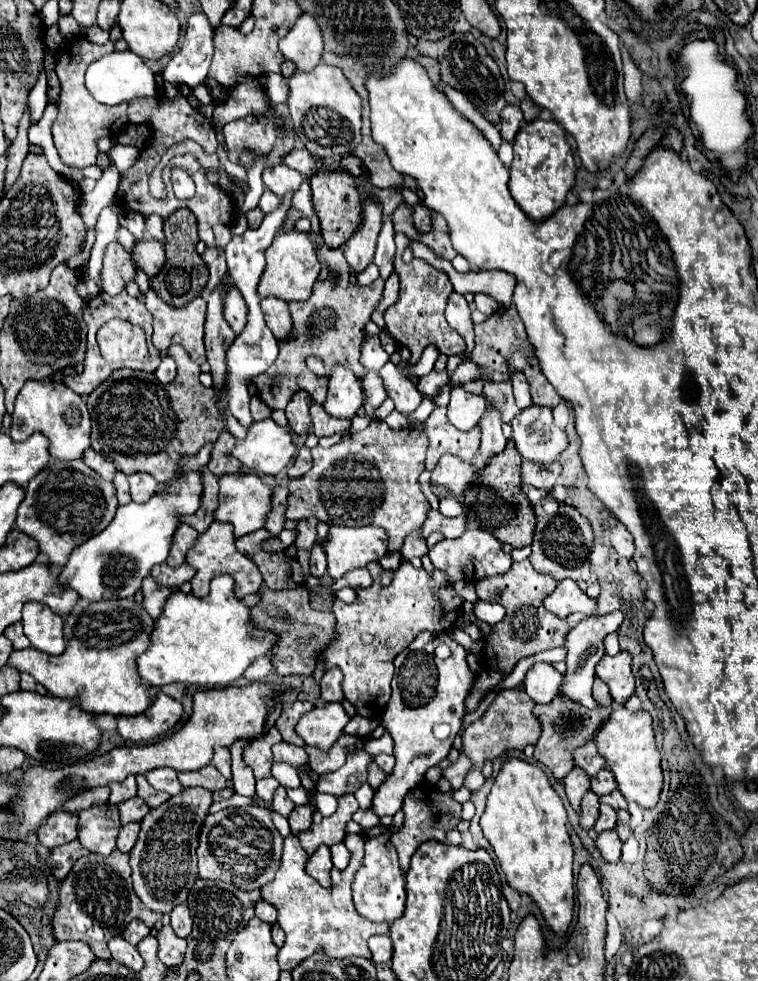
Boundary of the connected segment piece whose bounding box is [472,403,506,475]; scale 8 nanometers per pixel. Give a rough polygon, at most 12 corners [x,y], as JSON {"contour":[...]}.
{"contour":[[490,403],[480,421],[482,445],[472,463],[476,475],[506,449],[500,415]]}

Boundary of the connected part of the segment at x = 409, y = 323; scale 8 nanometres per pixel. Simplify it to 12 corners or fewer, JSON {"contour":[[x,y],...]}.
{"contour":[[396,257],[400,299],[386,331],[412,351],[460,355],[464,339],[446,317],[452,283],[424,259]]}

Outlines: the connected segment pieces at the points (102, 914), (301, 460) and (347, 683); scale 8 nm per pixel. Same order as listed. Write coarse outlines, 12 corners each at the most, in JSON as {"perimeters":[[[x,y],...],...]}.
{"perimeters":[[[88,855],[60,887],[58,941],[108,941],[134,919],[150,929],[128,855]],[[302,447],[292,467],[290,479],[300,479],[312,469],[310,449]],[[410,563],[354,603],[334,601],[324,671],[344,673],[362,717],[390,699],[394,657],[456,625],[464,599],[444,571]]]}

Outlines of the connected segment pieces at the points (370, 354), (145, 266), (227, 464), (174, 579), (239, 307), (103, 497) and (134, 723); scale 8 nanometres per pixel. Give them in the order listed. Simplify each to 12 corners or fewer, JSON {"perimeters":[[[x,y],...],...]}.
{"perimeters":[[[378,337],[364,341],[362,363],[368,371],[380,371],[390,359]],[[158,241],[134,245],[134,261],[156,277],[166,261],[164,245]],[[222,431],[208,463],[216,477],[240,471],[232,457],[236,439]],[[188,563],[152,569],[156,583],[180,587],[194,577],[196,569]],[[234,283],[224,285],[224,319],[236,335],[248,307]],[[50,461],[16,527],[66,565],[118,509],[112,481]],[[162,691],[136,717],[118,717],[118,733],[148,741],[182,719],[182,703]]]}

